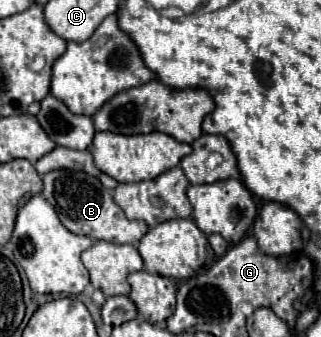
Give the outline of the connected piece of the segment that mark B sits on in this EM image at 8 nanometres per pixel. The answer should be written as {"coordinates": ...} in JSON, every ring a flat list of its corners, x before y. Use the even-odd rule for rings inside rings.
{"coordinates":[[50,171,44,177,44,197,58,213,62,225,76,233,76,235,88,235,98,241,108,243,130,243,136,245,146,235,148,225,144,221,130,221,126,219,124,211,114,203,110,191,102,187,102,183,96,177,86,175,84,171]]}

